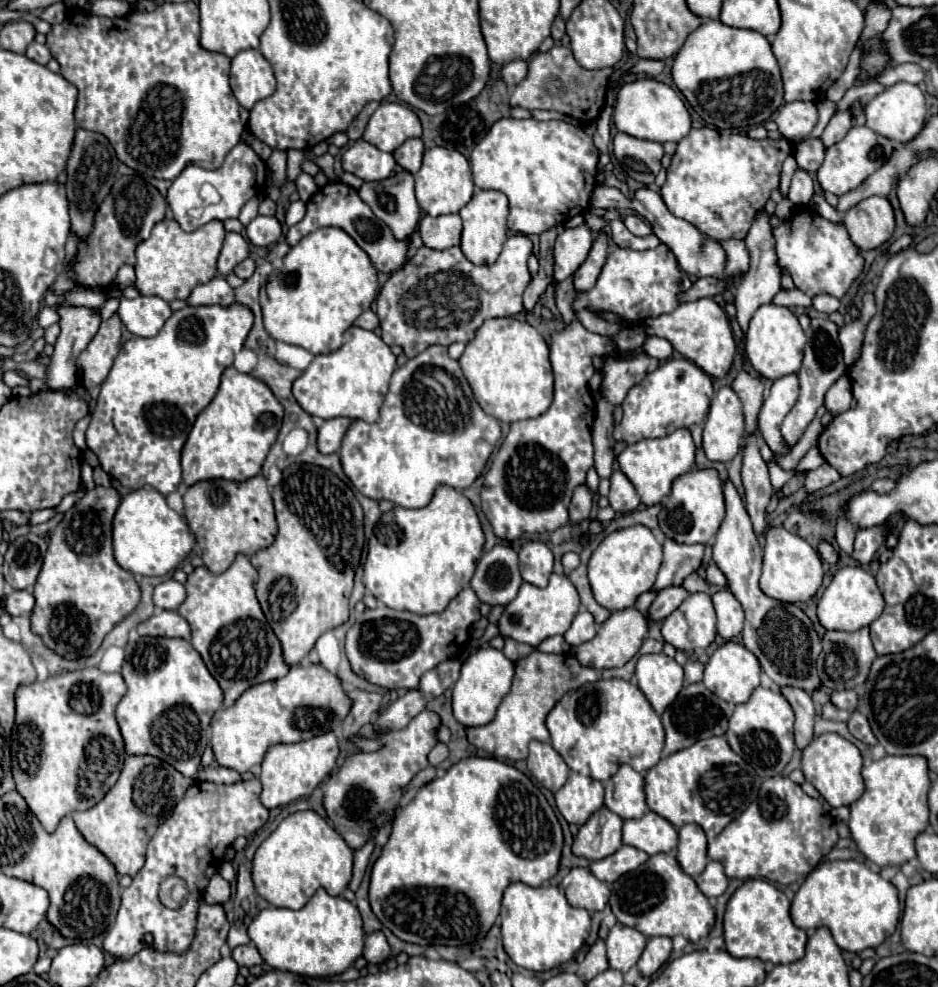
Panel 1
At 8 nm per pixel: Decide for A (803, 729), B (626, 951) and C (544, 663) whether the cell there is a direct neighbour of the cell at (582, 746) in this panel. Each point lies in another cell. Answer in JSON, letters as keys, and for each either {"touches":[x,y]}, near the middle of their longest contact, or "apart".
{"A":"apart","B":"apart","C":{"touches":[558,702]}}

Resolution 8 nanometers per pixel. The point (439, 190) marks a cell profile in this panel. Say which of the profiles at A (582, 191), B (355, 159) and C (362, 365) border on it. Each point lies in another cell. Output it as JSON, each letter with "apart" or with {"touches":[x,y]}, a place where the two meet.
{"A":{"touches":[472,175]},"B":"apart","C":"apart"}

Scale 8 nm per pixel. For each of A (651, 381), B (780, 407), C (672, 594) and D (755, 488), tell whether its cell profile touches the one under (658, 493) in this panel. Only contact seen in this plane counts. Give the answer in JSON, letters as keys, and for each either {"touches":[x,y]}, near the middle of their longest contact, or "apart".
{"A":{"touches":[659,437]},"B":"apart","C":"apart","D":"apart"}

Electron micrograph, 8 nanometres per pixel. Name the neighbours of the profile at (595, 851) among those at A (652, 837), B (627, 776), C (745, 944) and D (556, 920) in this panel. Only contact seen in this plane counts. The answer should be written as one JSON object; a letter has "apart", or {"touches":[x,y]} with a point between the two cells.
{"A":{"touches":[621,832]},"B":{"touches":[613,812]},"C":"apart","D":"apart"}

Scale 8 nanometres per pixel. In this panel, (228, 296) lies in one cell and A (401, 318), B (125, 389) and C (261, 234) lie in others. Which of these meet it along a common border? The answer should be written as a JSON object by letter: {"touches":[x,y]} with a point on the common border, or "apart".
{"A":"apart","B":{"touches":[211,304]},"C":"apart"}

